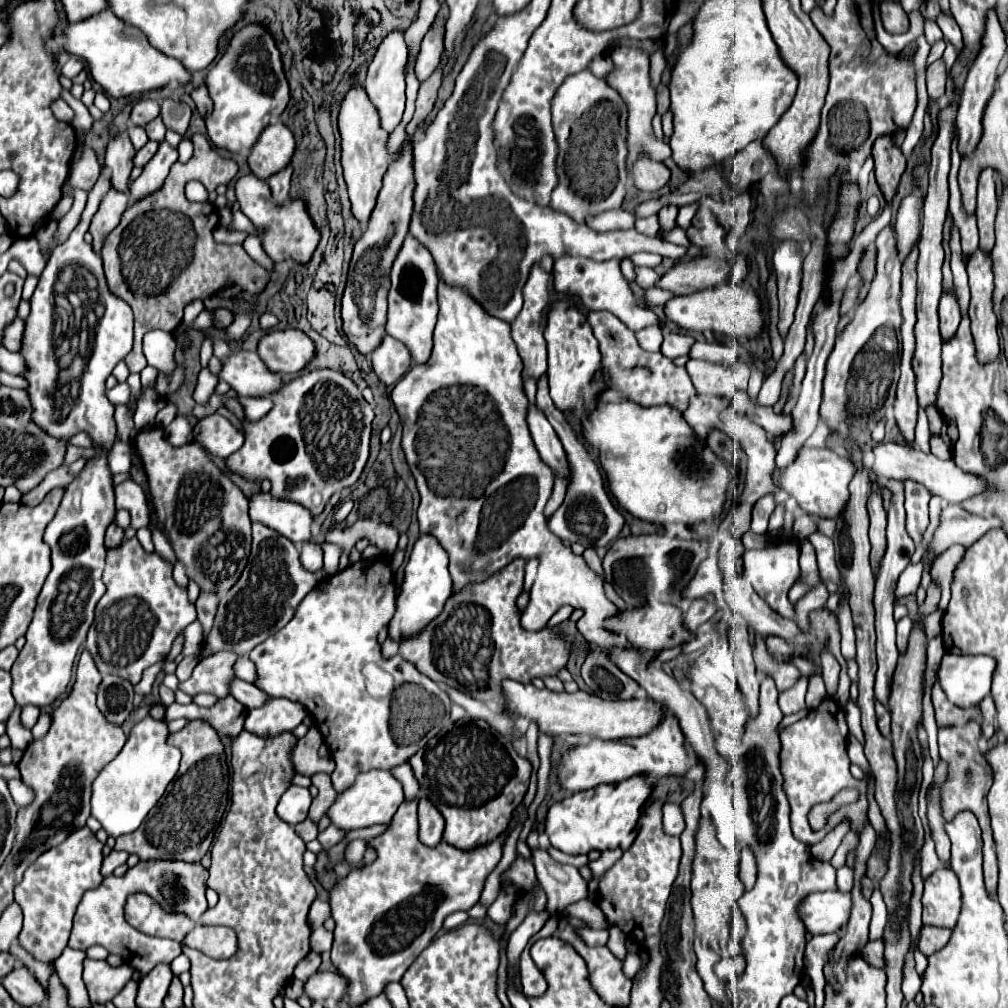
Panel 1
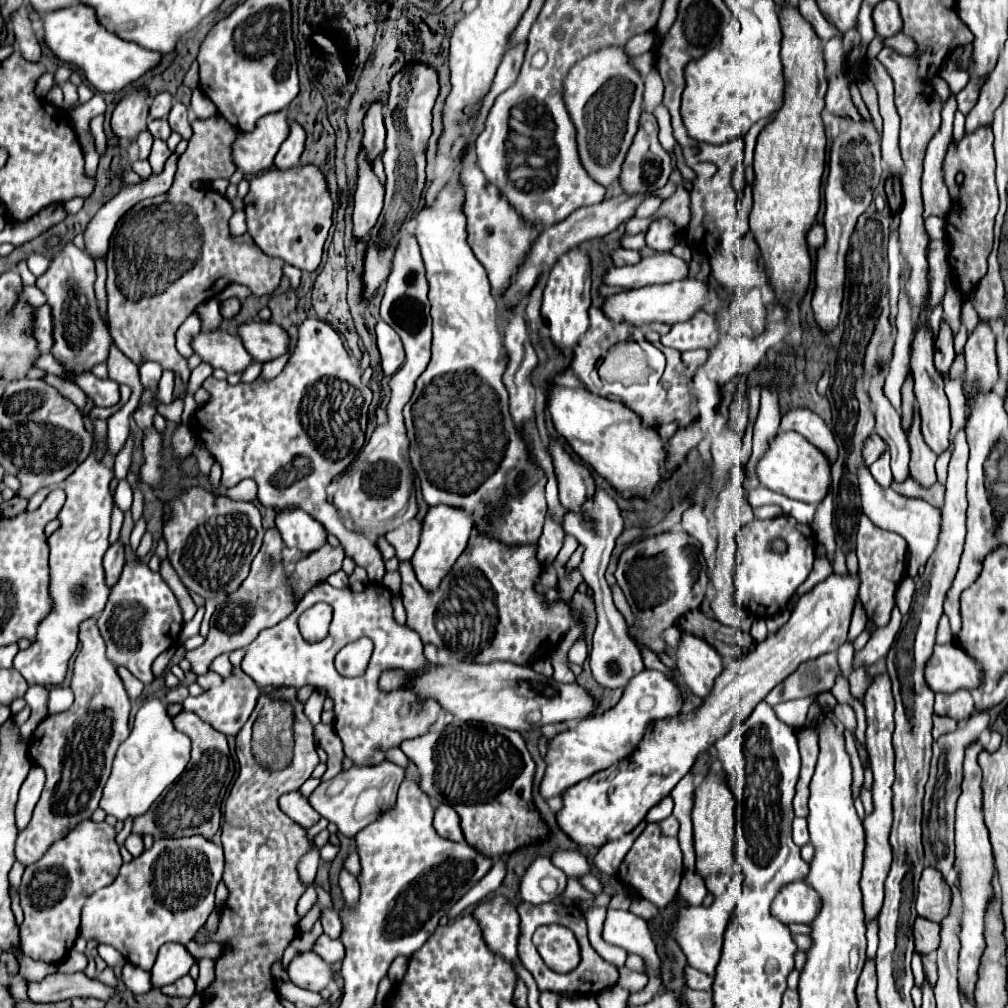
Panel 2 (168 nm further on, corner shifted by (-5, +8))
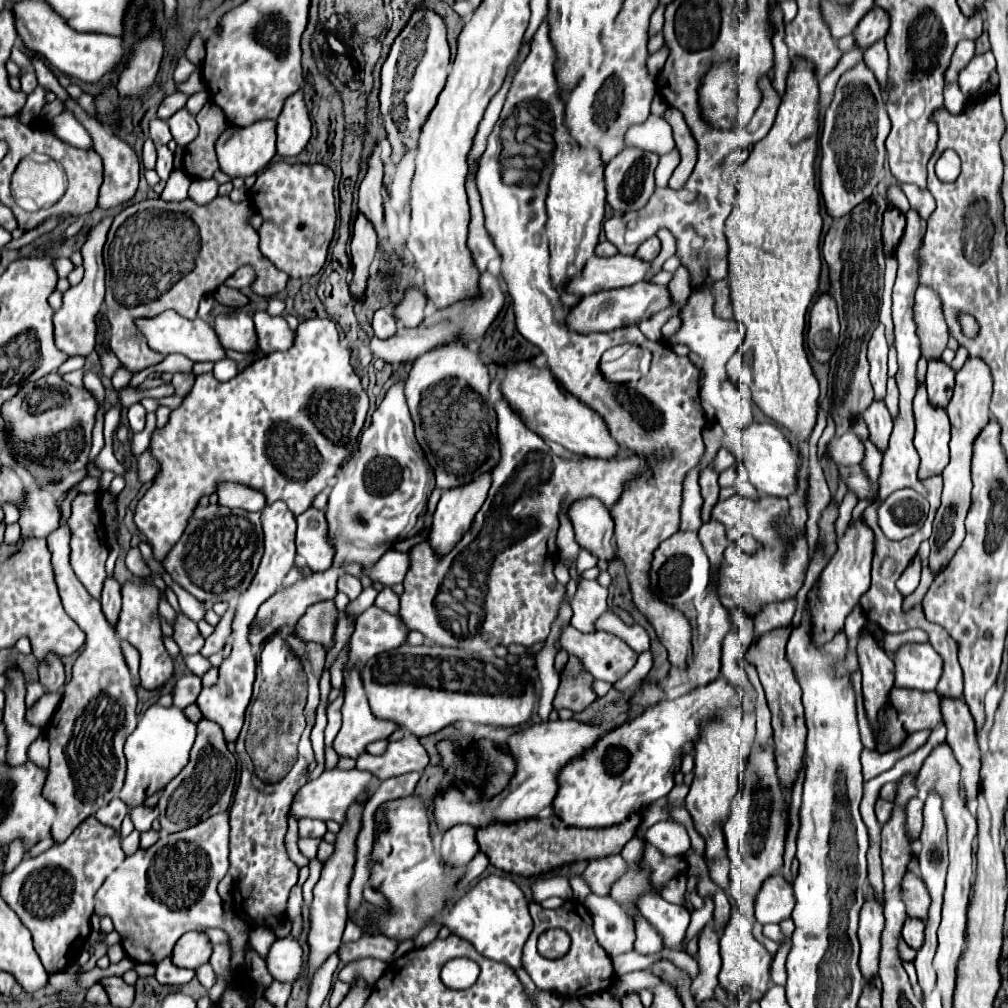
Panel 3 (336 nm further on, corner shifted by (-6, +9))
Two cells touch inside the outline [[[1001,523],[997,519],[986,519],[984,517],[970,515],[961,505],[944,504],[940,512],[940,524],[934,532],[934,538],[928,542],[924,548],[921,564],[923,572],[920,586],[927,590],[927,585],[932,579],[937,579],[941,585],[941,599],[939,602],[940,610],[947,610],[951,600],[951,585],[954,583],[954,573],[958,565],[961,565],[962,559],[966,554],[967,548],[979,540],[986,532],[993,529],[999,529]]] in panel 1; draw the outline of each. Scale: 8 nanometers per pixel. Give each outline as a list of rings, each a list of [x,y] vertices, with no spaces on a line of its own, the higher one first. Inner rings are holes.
[[[944,504],[940,512],[940,524],[934,532],[934,538],[928,542],[924,548],[921,564],[923,572],[920,586],[927,590],[930,584],[930,570],[933,561],[940,557],[943,552],[953,545],[962,545],[969,548],[976,540],[986,532],[993,529],[999,529],[1001,523],[997,519],[986,519],[984,517],[970,515],[961,505]]]
[[[953,545],[946,552],[933,561],[930,574],[931,578],[937,579],[941,585],[940,610],[947,610],[951,600],[951,585],[954,583],[954,573],[966,554],[967,548],[962,545]]]

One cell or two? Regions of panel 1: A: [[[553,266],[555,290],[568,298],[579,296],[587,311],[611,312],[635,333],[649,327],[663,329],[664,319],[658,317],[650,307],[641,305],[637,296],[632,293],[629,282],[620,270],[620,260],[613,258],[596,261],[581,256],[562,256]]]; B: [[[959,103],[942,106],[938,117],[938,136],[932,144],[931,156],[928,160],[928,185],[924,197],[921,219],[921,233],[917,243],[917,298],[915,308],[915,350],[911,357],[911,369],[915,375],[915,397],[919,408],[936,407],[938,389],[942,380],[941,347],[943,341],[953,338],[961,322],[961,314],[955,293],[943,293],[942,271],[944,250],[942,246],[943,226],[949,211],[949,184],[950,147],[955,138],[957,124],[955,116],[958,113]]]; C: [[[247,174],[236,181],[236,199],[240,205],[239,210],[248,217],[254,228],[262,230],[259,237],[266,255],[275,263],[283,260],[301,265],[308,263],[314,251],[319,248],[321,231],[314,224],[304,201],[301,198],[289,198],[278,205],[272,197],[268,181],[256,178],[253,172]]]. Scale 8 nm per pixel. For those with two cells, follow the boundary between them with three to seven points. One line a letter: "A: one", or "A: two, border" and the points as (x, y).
A: one
B: two, border (942, 292), (938, 303), (937, 316), (938, 331), (943, 340)
C: one

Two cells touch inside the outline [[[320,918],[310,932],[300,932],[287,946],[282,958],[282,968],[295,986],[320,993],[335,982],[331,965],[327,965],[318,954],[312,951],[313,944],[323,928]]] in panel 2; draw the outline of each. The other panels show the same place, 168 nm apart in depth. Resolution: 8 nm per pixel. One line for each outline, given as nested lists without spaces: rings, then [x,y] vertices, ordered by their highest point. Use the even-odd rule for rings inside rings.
[[[319,918],[310,932],[300,932],[297,936],[295,936],[281,957],[281,965],[284,971],[287,972],[289,963],[291,963],[295,955],[312,951],[313,944],[317,938],[324,933],[322,927],[323,926]]]
[[[313,951],[295,955],[286,973],[295,986],[314,993],[320,993],[330,983],[335,982],[331,965],[327,965]]]

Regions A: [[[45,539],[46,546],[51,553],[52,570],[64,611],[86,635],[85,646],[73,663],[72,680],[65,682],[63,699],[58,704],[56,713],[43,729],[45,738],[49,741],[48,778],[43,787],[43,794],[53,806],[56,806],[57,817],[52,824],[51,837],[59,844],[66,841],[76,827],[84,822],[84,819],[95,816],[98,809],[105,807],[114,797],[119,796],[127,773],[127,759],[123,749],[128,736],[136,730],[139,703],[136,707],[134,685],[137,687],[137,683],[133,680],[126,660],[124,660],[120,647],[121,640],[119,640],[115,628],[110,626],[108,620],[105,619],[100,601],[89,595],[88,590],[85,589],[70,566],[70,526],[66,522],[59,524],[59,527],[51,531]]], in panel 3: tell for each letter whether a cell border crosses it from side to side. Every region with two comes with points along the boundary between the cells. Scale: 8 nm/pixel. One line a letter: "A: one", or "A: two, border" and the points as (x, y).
A: one

